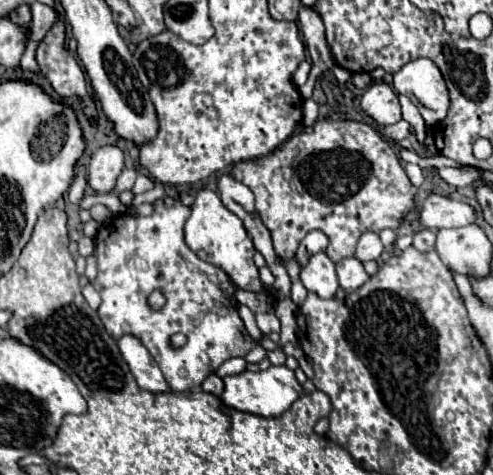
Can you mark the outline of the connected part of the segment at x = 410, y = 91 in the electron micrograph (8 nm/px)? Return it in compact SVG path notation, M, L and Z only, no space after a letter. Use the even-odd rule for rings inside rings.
M414 59L394 73L392 83L396 93L402 93L412 99L420 109L426 125L434 125L448 115L450 97L444 83L444 77L434 61Z

